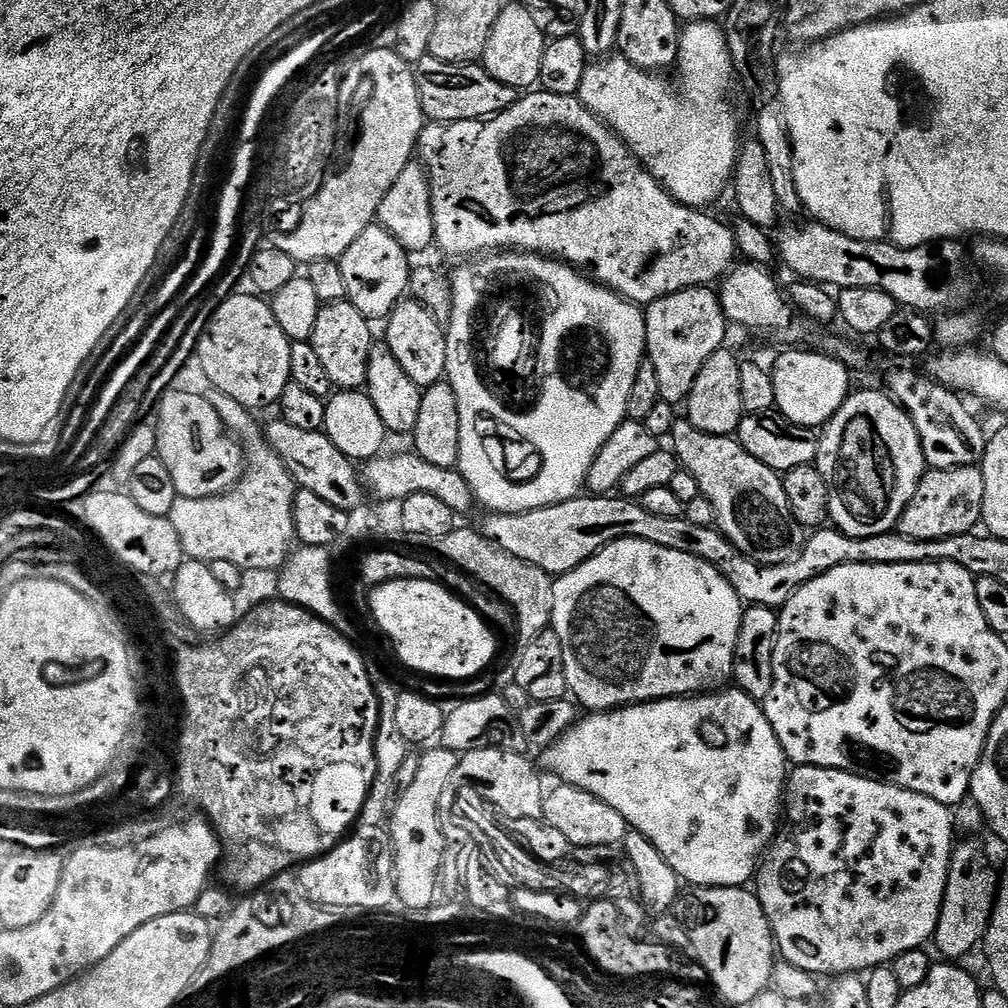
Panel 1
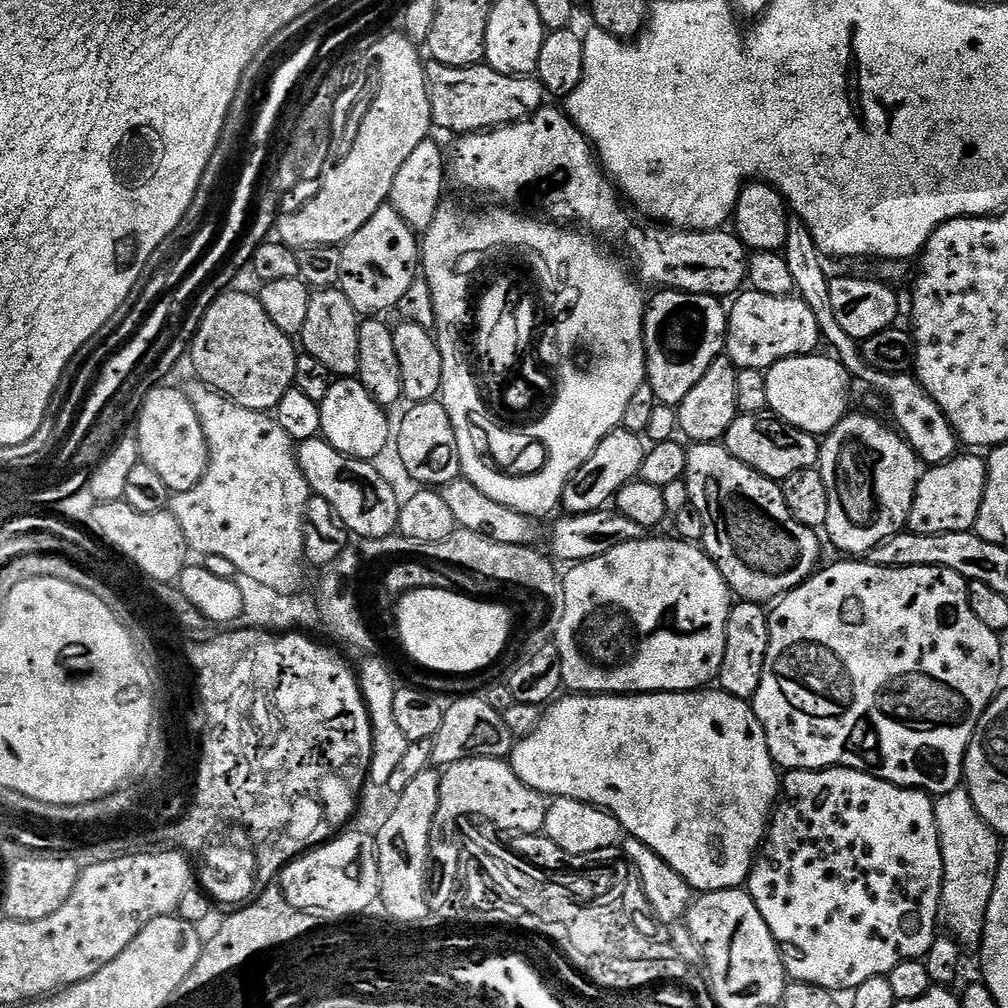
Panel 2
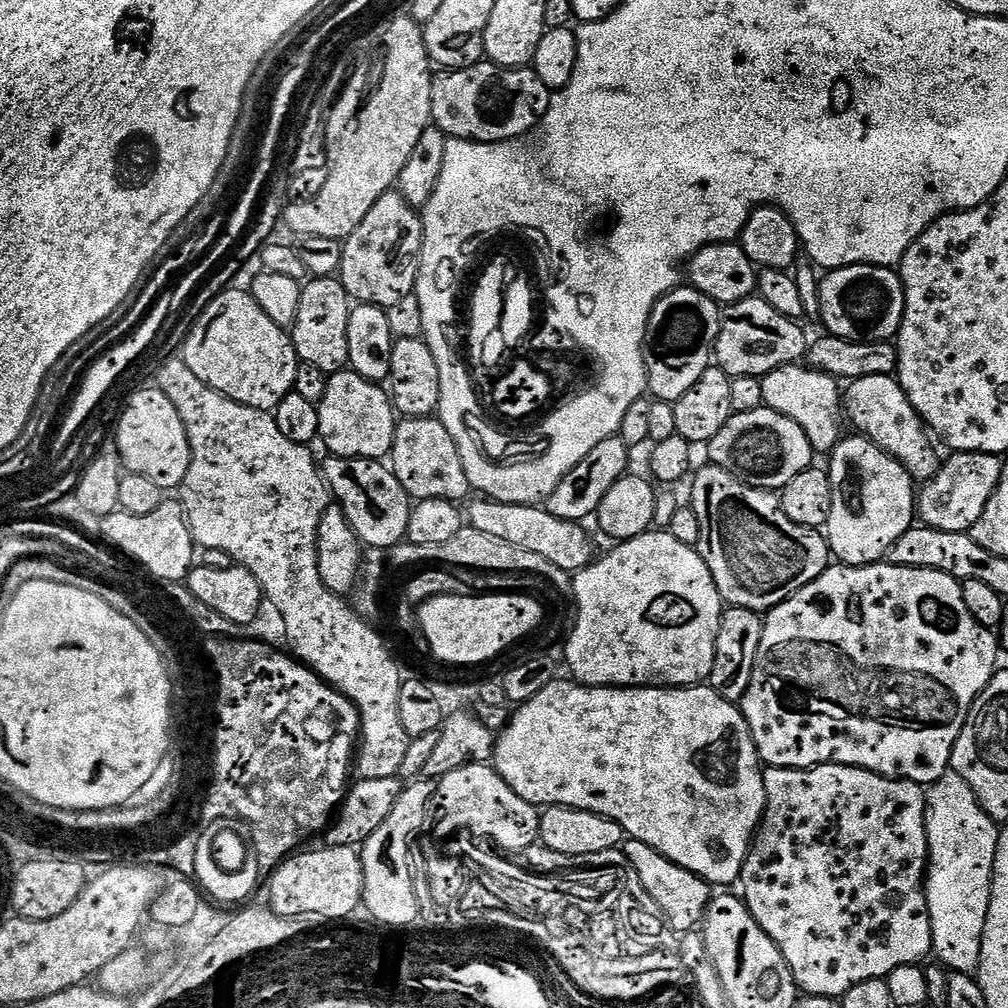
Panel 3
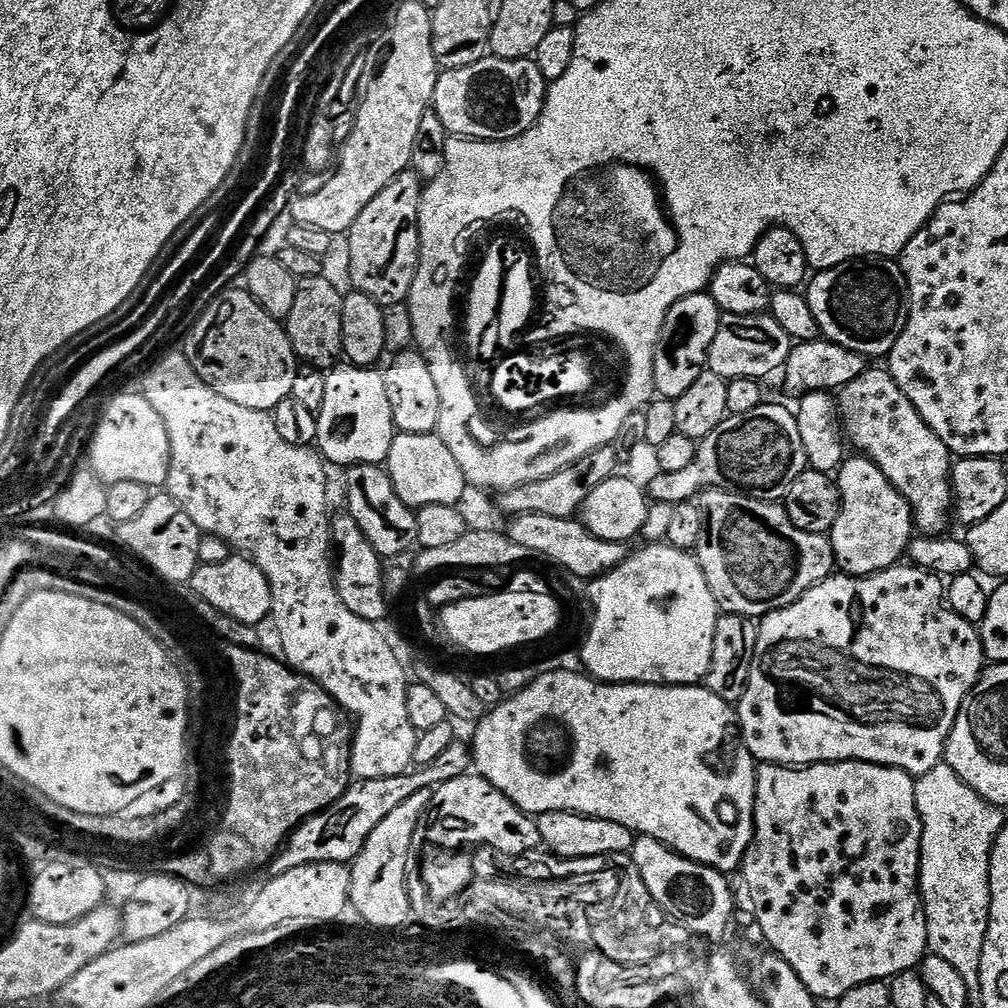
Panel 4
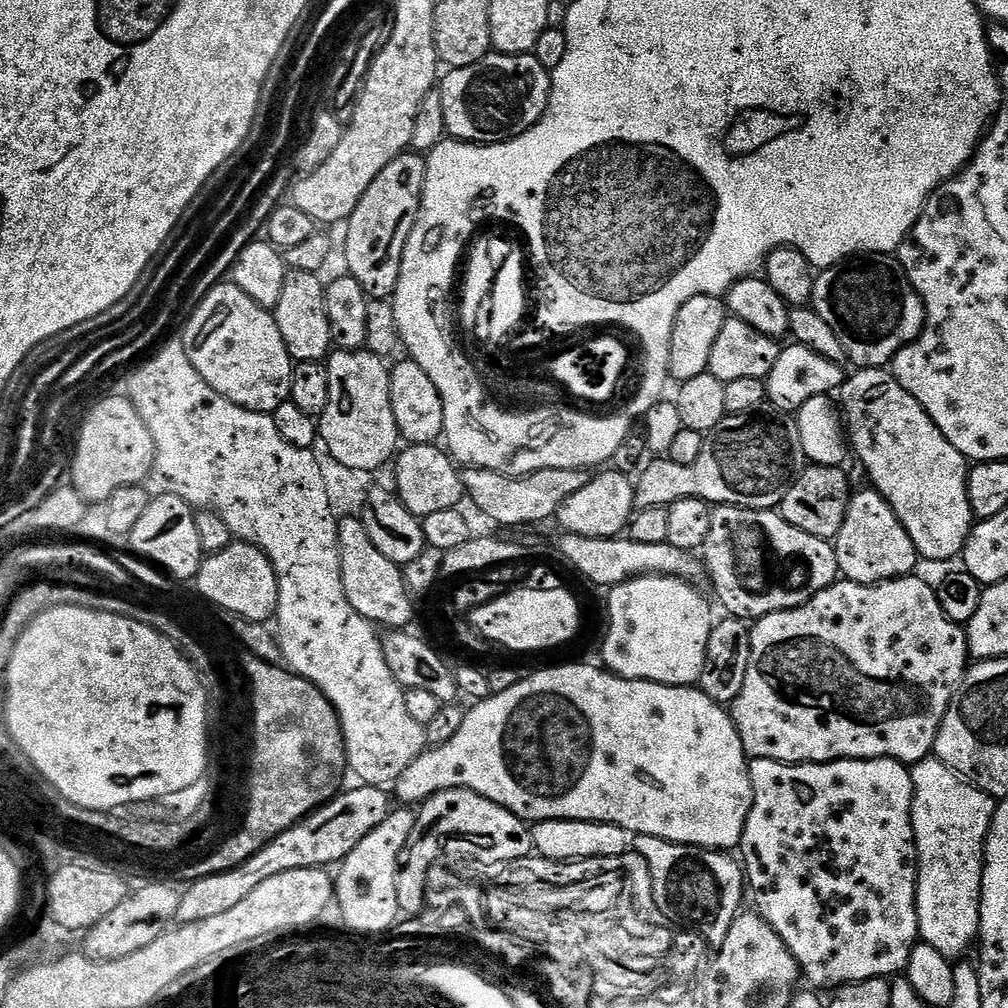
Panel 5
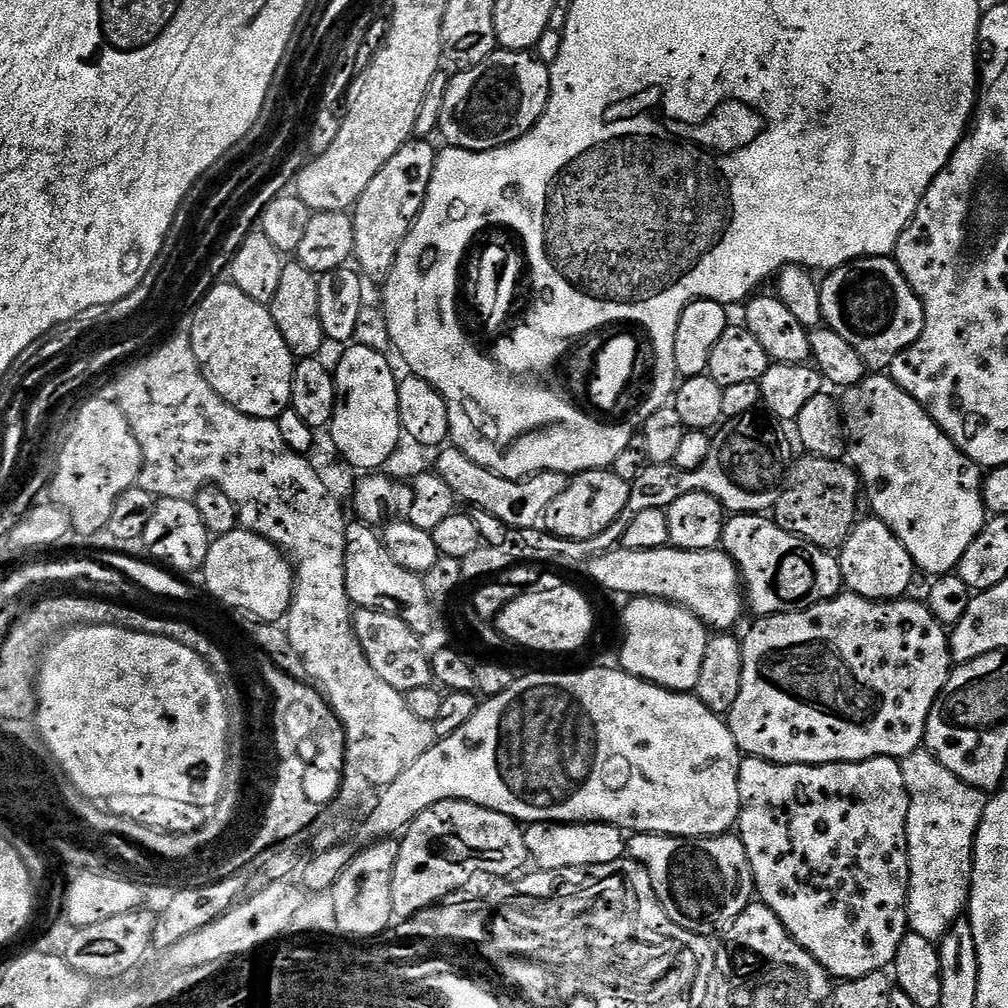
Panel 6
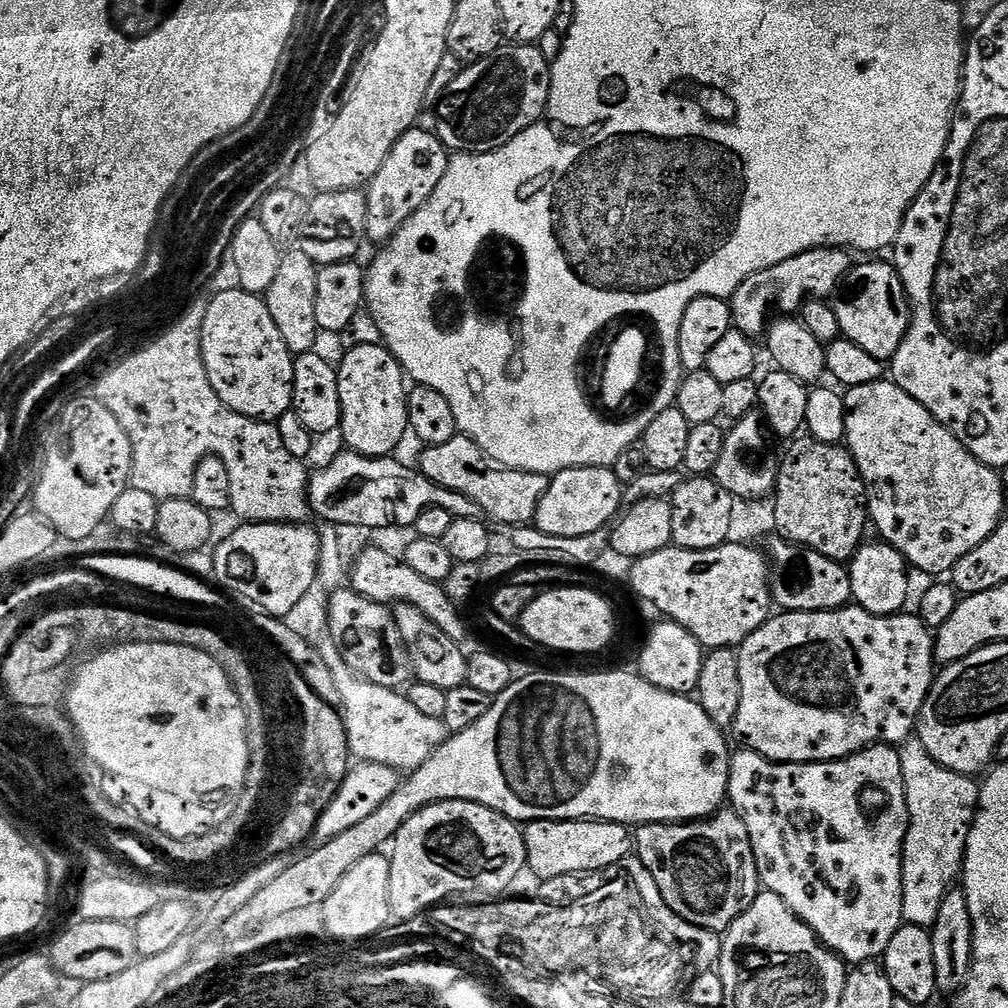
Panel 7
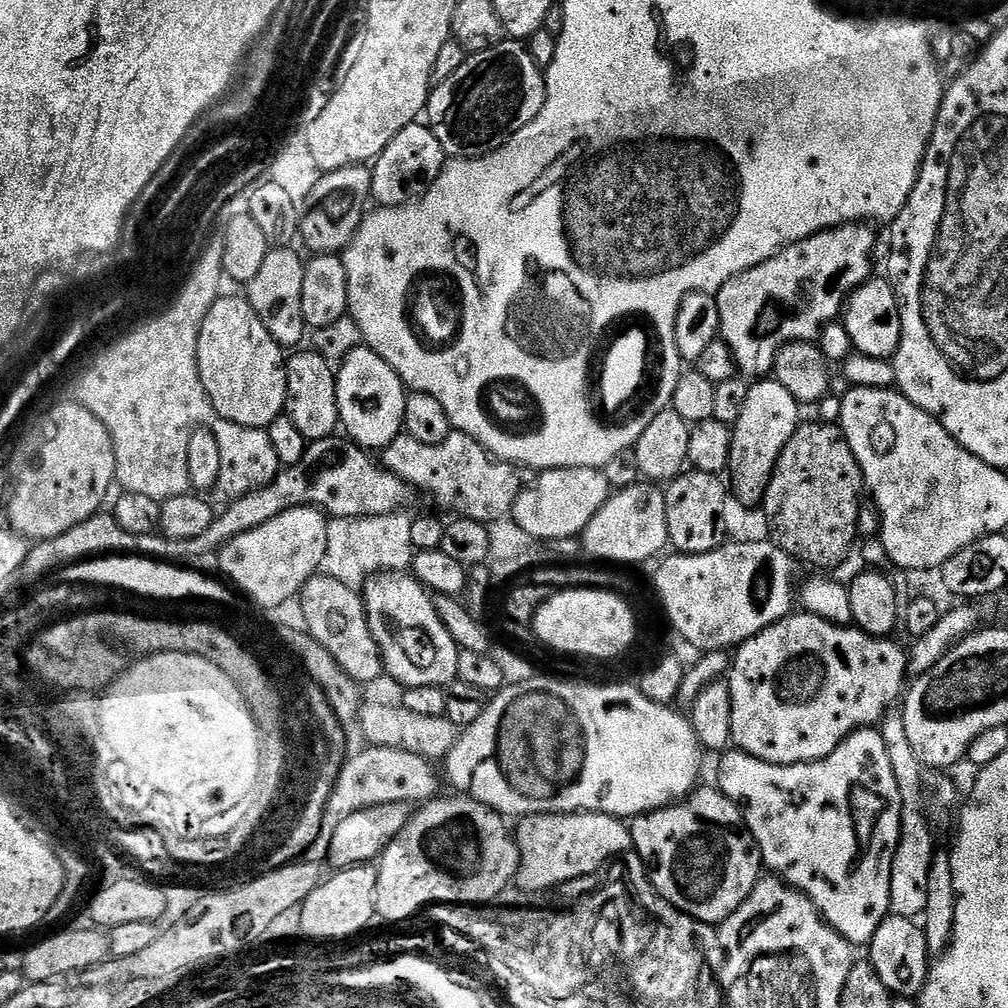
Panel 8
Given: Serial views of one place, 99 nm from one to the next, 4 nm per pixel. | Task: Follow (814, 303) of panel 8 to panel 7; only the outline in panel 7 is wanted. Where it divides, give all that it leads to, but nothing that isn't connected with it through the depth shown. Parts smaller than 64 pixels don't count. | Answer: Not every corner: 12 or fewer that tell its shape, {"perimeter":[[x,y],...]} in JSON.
{"perimeter":[[811,248],[746,278],[734,327],[763,337],[768,307],[796,314],[848,273],[842,248]]}

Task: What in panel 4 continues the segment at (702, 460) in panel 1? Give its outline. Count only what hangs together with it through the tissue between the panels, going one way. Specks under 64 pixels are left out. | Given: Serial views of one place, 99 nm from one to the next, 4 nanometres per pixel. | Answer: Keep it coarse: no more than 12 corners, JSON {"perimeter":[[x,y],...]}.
{"perimeter":[[703,493],[694,555],[721,613],[763,618],[833,575],[783,503]]}

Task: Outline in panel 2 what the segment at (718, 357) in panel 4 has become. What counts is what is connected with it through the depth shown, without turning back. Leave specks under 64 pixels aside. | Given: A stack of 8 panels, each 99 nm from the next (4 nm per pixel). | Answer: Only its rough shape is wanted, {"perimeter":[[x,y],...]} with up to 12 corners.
{"perimeter":[[744,290],[727,309],[724,352],[766,370],[821,347],[799,295]]}

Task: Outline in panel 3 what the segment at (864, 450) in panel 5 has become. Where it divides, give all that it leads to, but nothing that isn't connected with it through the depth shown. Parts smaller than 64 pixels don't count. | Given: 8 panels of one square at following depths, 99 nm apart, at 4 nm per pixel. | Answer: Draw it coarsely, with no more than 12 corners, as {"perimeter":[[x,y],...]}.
{"perimeter":[[895,375],[851,381],[842,412],[913,481],[940,469]]}

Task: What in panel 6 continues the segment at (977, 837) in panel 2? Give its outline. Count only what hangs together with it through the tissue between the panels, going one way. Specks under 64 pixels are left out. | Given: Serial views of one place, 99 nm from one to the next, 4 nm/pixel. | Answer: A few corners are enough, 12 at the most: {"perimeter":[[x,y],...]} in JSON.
{"perimeter":[[927,747],[908,791],[908,927],[965,915],[986,796]]}

